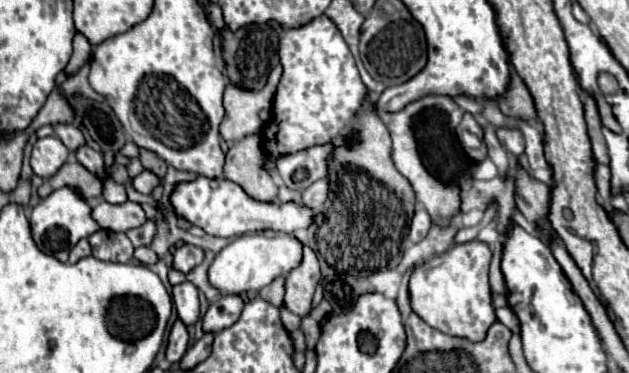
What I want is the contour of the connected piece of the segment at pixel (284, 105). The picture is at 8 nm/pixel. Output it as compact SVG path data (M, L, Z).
M319 16L303 28L283 30L279 58L283 64L283 76L273 100L273 124L277 134L275 140L269 138L265 142L265 156L269 160L267 168L273 168L271 162L285 154L315 144L327 144L331 138L339 136L351 126L353 116L367 94L343 36L327 16Z

